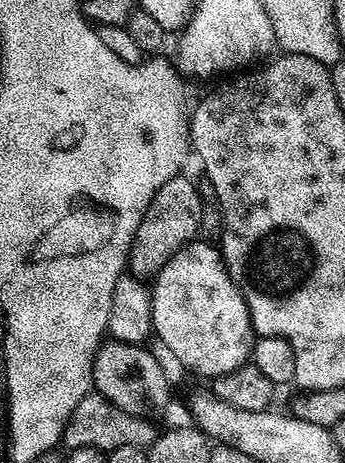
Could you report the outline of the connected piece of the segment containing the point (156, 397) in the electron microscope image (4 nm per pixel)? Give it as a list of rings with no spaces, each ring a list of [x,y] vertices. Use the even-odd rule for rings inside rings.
[[[102,342],[93,357],[92,389],[102,394],[115,408],[123,408],[123,412],[131,412],[131,416],[157,420],[157,417],[169,406],[169,378],[161,367],[161,362],[145,350],[144,345],[133,342]]]

